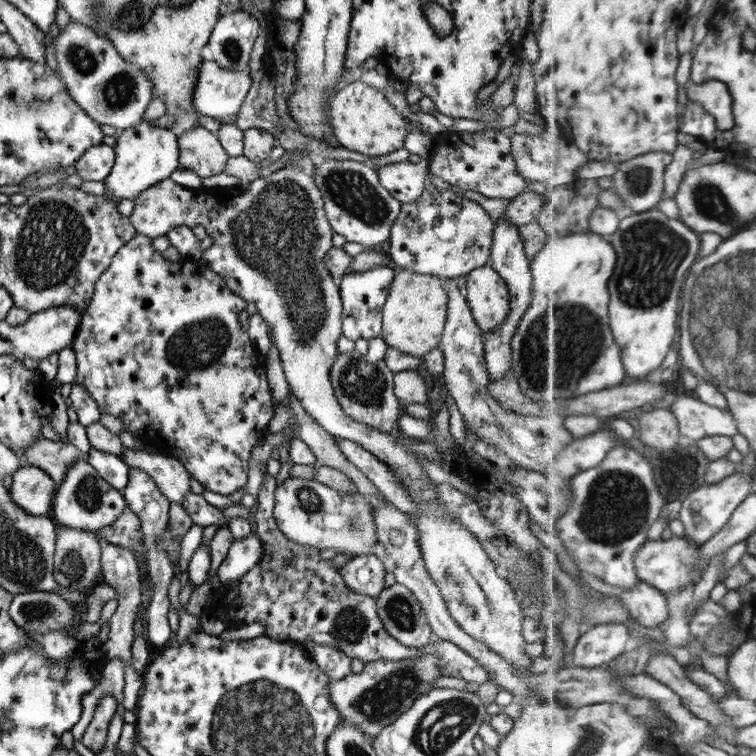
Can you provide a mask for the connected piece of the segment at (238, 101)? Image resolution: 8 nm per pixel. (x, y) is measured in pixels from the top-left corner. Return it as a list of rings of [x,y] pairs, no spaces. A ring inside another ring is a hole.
[[[203,59],[194,89],[193,107],[204,116],[216,118],[221,123],[233,124],[252,83],[249,66],[242,70],[228,70],[220,67],[214,60]]]

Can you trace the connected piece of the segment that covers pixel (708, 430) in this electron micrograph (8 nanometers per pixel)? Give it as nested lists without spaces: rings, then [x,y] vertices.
[[[695,393],[680,396],[671,408],[680,419],[682,434],[696,441],[710,435],[736,436],[741,433],[737,418],[731,410],[714,408]]]

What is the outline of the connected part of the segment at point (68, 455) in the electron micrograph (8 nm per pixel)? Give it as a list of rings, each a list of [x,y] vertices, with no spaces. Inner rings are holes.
[[[39,436],[32,446],[29,446],[25,450],[24,463],[30,466],[36,466],[40,470],[44,470],[45,474],[48,474],[52,481],[58,486],[64,481],[68,469],[74,465],[76,460],[87,460],[89,454],[81,452],[77,447],[72,445],[70,441],[53,441],[46,439],[43,436]]]

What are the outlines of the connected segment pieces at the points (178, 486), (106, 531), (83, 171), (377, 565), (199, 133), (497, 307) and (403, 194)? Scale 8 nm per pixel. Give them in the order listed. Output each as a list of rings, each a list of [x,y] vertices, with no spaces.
[[[126,447],[120,458],[129,468],[136,468],[148,474],[170,502],[182,504],[190,492],[191,476],[177,458],[159,454],[154,450],[133,451]]]
[[[128,506],[122,511],[122,514],[110,526],[105,526],[96,532],[97,538],[105,538],[105,541],[118,546],[125,546],[132,550],[137,558],[140,568],[142,568],[142,583],[144,593],[152,596],[153,583],[149,578],[149,569],[147,568],[147,558],[145,554],[147,547],[143,545],[143,534],[140,526],[140,519],[129,509]]]
[[[102,143],[90,147],[75,162],[76,174],[83,181],[103,181],[112,170],[115,161],[115,150],[113,146]]]
[[[374,554],[351,556],[351,559],[342,563],[339,568],[348,588],[360,595],[378,596],[384,587],[384,570],[382,561]]]
[[[200,125],[188,130],[178,139],[179,161],[184,168],[208,178],[225,170],[229,154],[224,150],[216,135]]]
[[[490,264],[467,274],[465,297],[483,335],[502,326],[511,311],[510,295],[504,279]]]
[[[422,159],[418,163],[412,163],[407,160],[382,166],[377,171],[379,183],[387,190],[387,194],[392,195],[392,198],[396,198],[401,204],[414,202],[422,196],[428,183],[429,161],[430,159]]]

